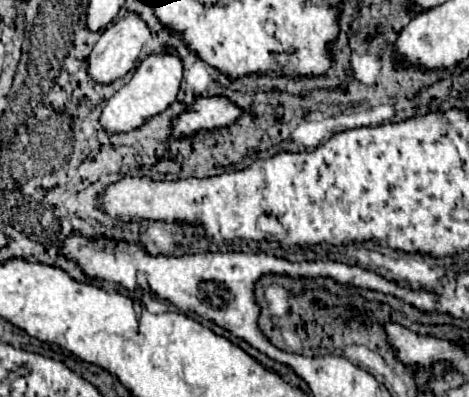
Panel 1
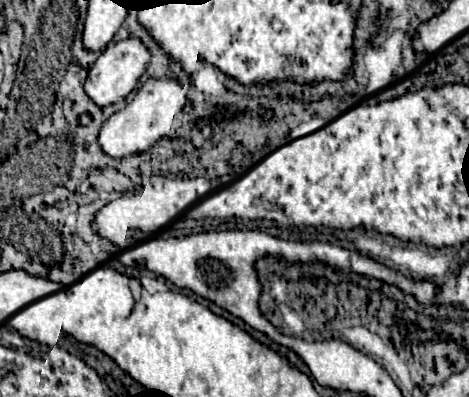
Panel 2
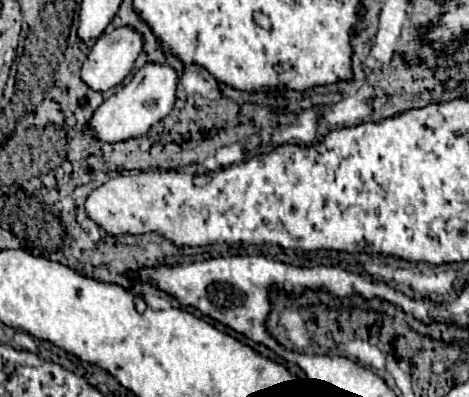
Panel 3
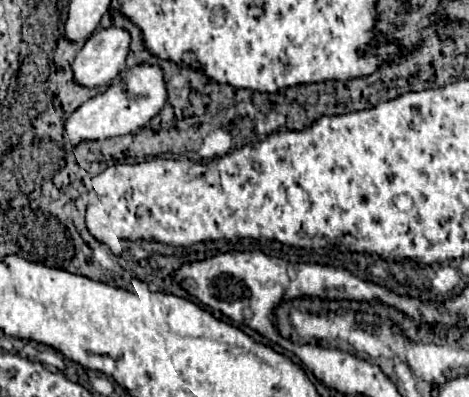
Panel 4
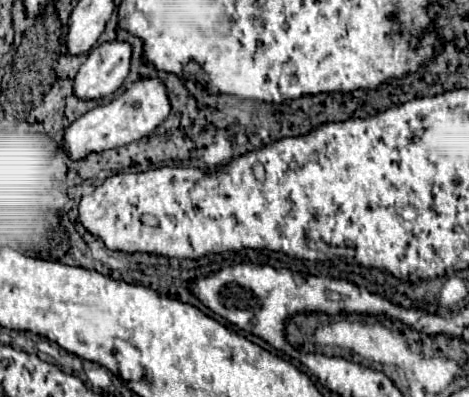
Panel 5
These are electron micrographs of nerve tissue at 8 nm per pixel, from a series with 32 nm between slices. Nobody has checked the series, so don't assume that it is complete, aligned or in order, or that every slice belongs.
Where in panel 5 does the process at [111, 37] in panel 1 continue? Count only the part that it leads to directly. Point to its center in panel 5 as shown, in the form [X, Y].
[105, 70]

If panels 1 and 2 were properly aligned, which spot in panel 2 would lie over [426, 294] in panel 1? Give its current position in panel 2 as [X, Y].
[427, 280]

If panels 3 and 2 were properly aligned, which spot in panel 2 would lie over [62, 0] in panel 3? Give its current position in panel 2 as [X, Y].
[62, 15]

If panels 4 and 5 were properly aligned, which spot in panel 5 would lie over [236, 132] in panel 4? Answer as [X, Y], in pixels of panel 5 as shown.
[241, 141]

